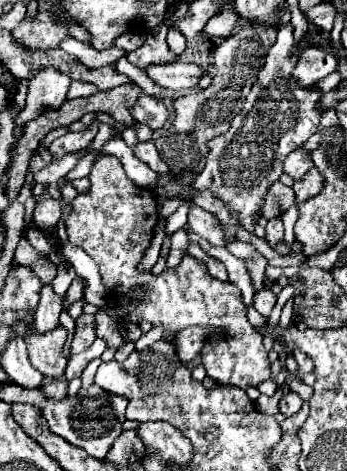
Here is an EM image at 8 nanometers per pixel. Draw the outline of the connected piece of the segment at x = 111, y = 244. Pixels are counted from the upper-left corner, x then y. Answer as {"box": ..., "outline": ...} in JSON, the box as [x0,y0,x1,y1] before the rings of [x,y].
{"box":[64,155,270,389],"outline":[[[112,155],[96,159],[90,183],[90,193],[78,195],[72,203],[72,213],[64,217],[68,241],[92,255],[100,265],[102,281],[108,289],[120,285],[116,299],[126,305],[130,319],[136,321],[138,317],[144,317],[152,325],[162,323],[168,335],[190,325],[228,331],[228,337],[210,341],[200,353],[208,377],[220,385],[234,385],[240,389],[256,387],[270,379],[268,351],[262,345],[262,336],[248,323],[246,305],[236,285],[210,277],[206,265],[188,253],[182,257],[178,267],[164,269],[160,275],[138,269],[144,251],[150,247],[154,225],[158,221],[158,203],[154,193],[136,187],[126,177],[122,163]]]}

